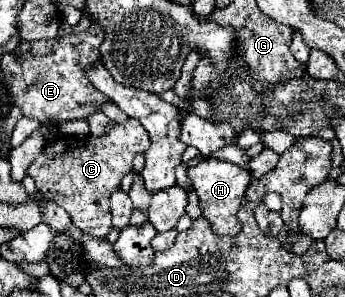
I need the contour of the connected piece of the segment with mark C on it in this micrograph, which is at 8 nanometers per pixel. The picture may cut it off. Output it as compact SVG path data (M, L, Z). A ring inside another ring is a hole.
M129 119L123 125L113 123L105 137L59 137L55 145L47 145L41 157L29 165L27 175L35 179L37 189L43 189L43 193L55 193L51 199L71 215L73 223L81 231L95 237L105 237L111 229L109 197L115 189L119 189L123 175L133 169L133 159L145 153L149 145L151 141L143 125L135 119Z

